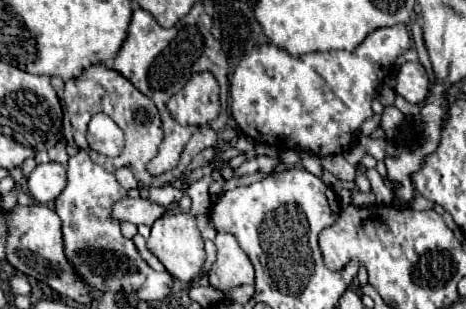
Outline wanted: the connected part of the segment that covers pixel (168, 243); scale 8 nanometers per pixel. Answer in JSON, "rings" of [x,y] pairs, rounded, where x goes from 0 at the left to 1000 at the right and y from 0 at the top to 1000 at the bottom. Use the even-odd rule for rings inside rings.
{"rings":[[[367,683],[328,722],[324,761],[315,773],[315,806],[354,858],[354,871],[376,903],[384,903],[393,916],[414,909],[431,883],[431,864],[440,845],[436,767],[423,741],[418,702],[410,689],[393,689],[393,683]]]}

